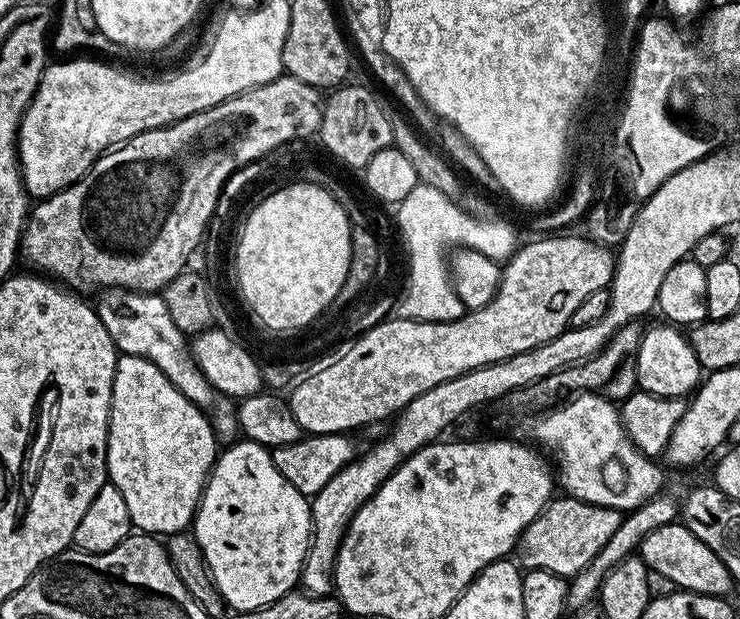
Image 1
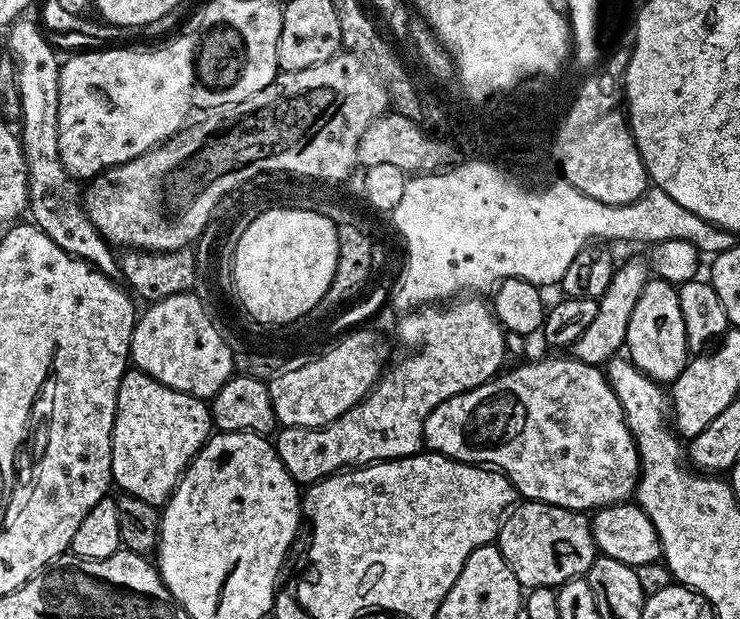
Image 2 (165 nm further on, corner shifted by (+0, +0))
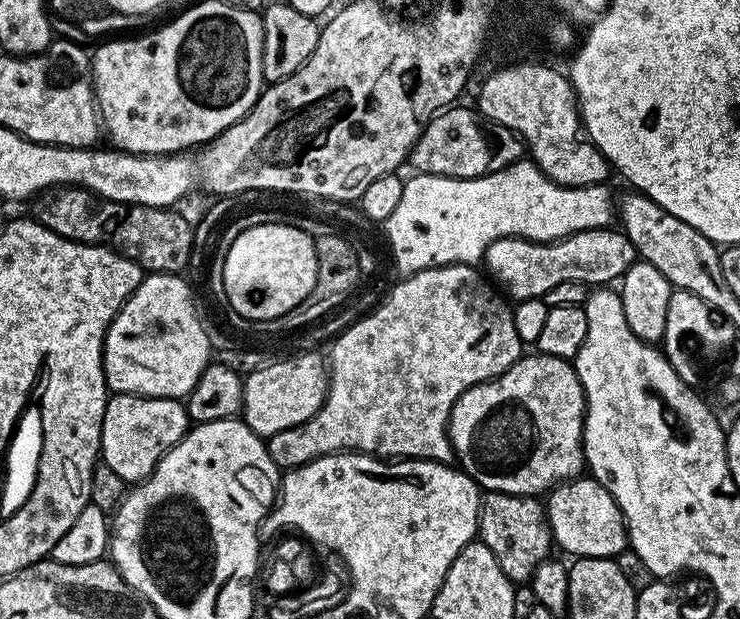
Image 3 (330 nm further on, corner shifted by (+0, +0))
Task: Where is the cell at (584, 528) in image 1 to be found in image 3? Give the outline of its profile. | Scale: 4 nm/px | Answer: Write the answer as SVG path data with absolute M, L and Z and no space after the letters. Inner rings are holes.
M505 492L487 493L480 506L478 536L483 544L490 546L490 554L494 554L494 558L498 558L498 566L502 566L502 574L506 574L508 579L513 582L531 581L537 566L549 559L551 552L548 551L553 551L554 548L545 505L534 496L511 496Z

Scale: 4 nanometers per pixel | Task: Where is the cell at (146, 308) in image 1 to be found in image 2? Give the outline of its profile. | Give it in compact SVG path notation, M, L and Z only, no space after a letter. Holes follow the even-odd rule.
M28 19L12 21L6 29L6 35L12 47L10 59L16 65L16 88L20 94L19 119L24 122L18 135L20 143L24 145L24 155L28 157L28 208L31 223L37 224L47 236L54 238L54 242L58 242L66 254L93 264L102 274L119 277L117 257L112 257L113 245L104 240L94 222L90 222L84 209L81 181L68 173L60 157L58 82L61 57L56 57L51 42L40 33L41 25Z

